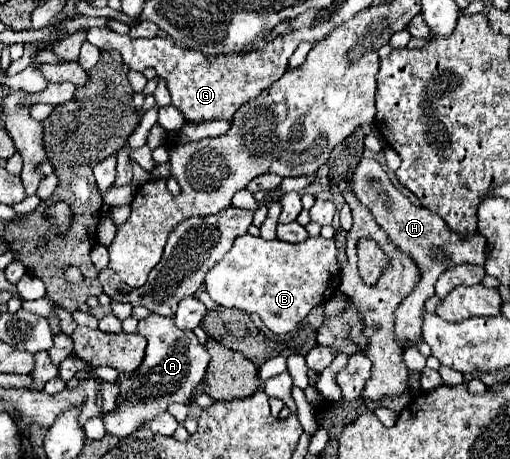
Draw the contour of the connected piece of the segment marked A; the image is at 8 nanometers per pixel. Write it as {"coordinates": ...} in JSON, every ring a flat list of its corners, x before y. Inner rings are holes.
{"coordinates":[[149,315,139,321,139,333,147,339,147,351,143,363,119,381,119,399,115,403,115,411,105,411,101,415,107,433,115,437,127,437,135,429,139,429,145,421,167,411,171,403,185,403,191,399,193,389,205,377,209,365,207,349,197,341,193,331,181,331,175,327,173,317]]}

